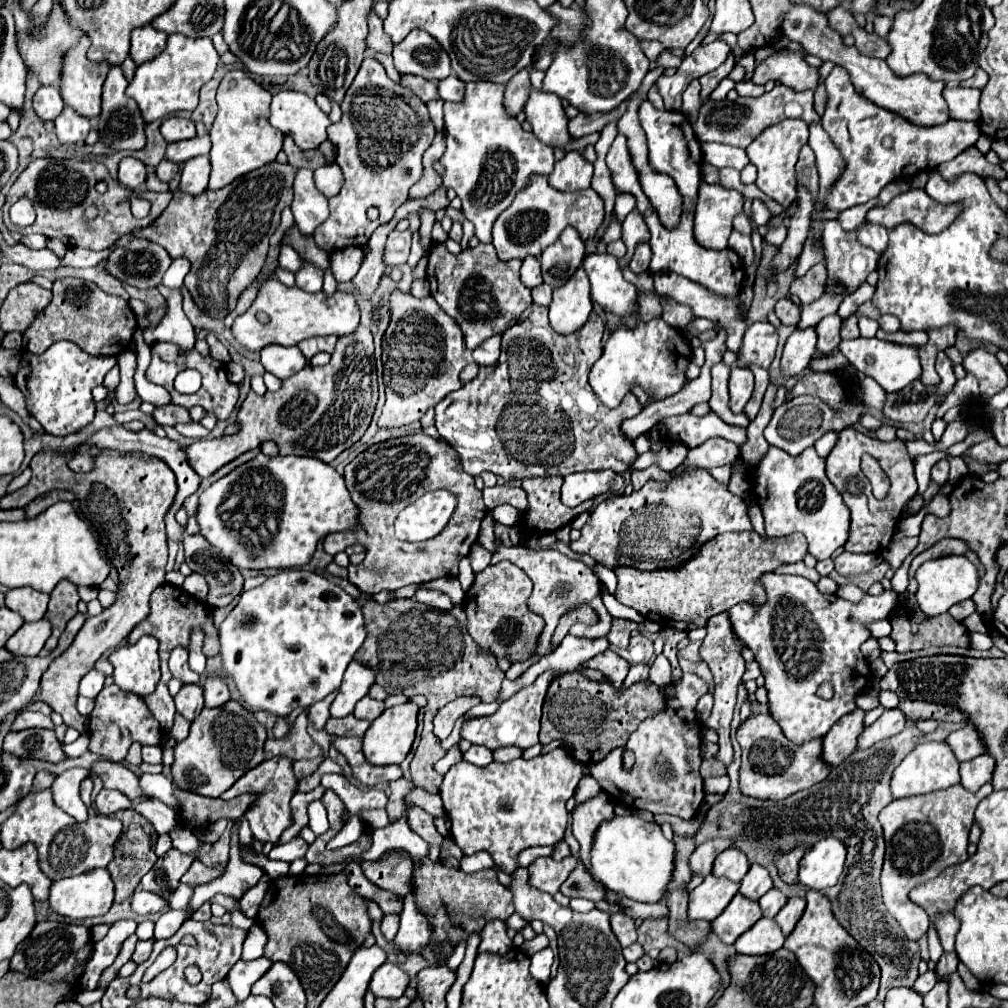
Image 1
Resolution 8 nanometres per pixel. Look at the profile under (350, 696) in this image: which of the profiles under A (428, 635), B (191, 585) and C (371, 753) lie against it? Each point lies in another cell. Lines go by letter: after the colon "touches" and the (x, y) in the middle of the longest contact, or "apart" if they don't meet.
A: touches (367, 666)
B: apart
C: apart

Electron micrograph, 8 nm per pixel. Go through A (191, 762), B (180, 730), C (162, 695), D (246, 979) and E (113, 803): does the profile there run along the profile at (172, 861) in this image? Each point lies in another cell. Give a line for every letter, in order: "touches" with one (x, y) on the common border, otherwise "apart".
A: apart
B: apart
C: apart
D: apart
E: apart

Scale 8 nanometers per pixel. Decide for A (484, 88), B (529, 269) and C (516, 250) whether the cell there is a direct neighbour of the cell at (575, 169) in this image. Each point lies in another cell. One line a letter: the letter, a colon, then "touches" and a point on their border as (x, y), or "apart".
A: touches (552, 168)
B: apart
C: touches (562, 190)

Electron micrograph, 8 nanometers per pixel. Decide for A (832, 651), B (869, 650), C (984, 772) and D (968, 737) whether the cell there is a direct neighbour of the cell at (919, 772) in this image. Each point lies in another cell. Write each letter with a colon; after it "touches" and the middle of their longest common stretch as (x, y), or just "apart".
A: apart
B: apart
C: touches (959, 773)
D: touches (952, 751)

